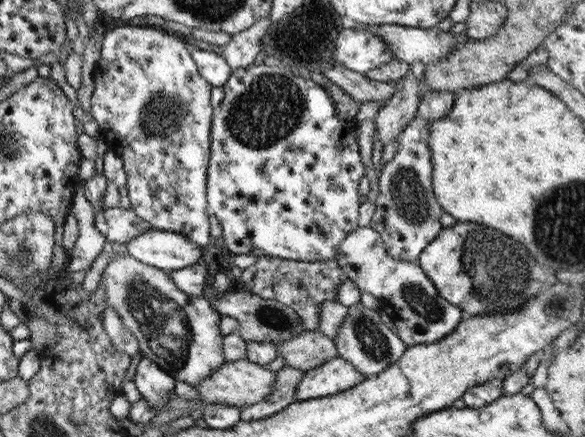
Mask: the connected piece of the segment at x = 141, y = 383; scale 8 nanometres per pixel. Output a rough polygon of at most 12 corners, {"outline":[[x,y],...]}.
{"outline":[[145,356],[132,382],[150,408],[173,394],[174,379]]}

